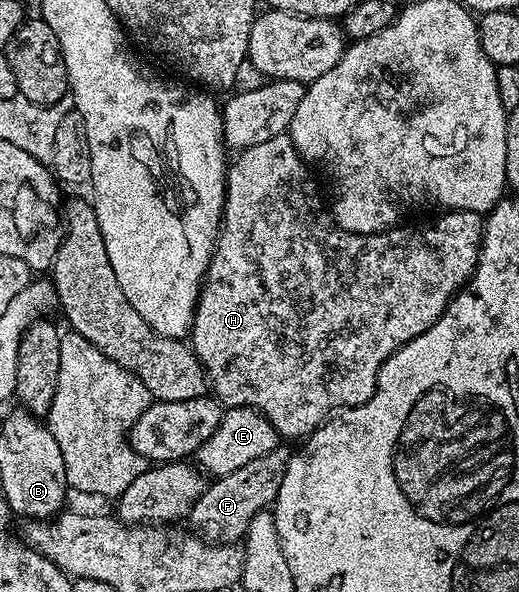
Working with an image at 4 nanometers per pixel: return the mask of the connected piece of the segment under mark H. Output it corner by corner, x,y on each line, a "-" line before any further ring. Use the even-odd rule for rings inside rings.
287,133
277,135
273,139
265,139
265,143
257,143
257,147
249,147
238,154
239,157
227,166
227,190
225,191
225,207
223,222
219,225
219,238
215,240
215,250
203,284
199,287
199,302
195,308
195,318
191,324
189,344
194,349
197,359
207,373
209,389
224,406
248,405
259,413
264,413
271,426
278,431
280,438
299,437
306,439
311,432
319,428
332,415
352,409
354,405
363,405
375,394
377,375
389,359
405,343
417,339
445,311
445,307
455,294
471,280
479,262
479,249
483,246
484,218
477,213
464,209
447,211
436,221
427,221
424,225
396,224
382,233
350,233
340,229
334,217
325,208
325,201
319,198
319,189
311,178
312,170
300,157
295,145

